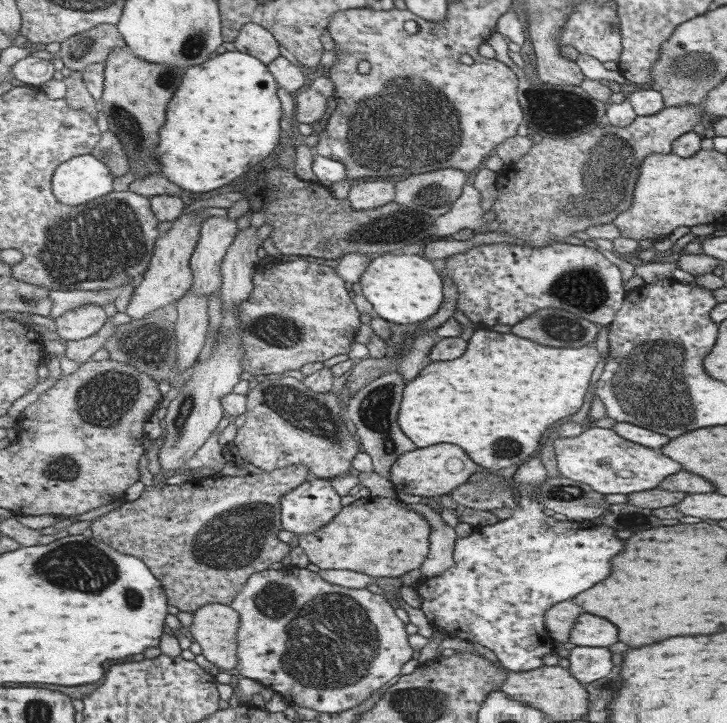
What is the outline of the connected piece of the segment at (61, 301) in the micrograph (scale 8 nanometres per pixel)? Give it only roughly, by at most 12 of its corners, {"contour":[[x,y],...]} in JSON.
{"contour":[[53,290],[50,318],[88,304],[112,302],[108,290]]}

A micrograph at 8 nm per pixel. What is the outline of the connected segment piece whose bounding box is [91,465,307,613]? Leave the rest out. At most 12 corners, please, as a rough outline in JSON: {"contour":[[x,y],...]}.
{"contour":[[301,465],[208,474],[92,521],[179,611],[283,569]]}

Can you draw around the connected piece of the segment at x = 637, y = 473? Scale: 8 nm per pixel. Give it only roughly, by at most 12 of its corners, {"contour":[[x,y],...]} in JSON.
{"contour":[[595,426],[554,440],[559,476],[603,495],[656,488],[681,470]]}

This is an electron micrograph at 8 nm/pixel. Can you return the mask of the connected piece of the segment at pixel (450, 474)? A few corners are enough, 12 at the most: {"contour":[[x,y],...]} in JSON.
{"contour":[[459,446],[403,453],[390,466],[397,491],[438,497],[483,472]]}

